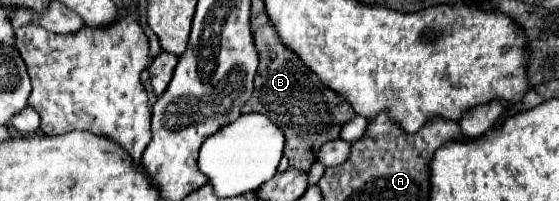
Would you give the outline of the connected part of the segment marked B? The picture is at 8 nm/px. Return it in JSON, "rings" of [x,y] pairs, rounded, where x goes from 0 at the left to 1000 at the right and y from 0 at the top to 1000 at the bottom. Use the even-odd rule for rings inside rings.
{"rings":[[[472,119],[454,159],[458,249],[465,279],[465,328],[454,388],[454,468],[433,527],[433,557],[465,557],[494,607],[508,667],[512,716],[508,766],[522,836],[551,846],[565,806],[569,736],[608,677],[608,627],[633,577],[633,537],[605,458],[587,438],[569,398],[551,328],[497,199],[497,159],[487,119]]]}

